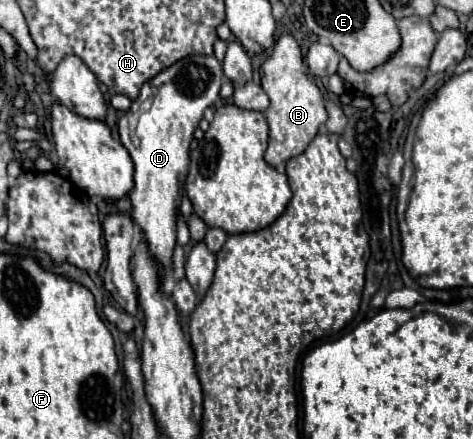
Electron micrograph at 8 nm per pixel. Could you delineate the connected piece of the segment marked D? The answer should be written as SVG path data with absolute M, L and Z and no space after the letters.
M214 55L186 57L160 71L154 79L146 81L140 89L140 95L118 121L120 141L134 161L130 217L134 219L140 233L146 235L146 243L150 243L150 255L162 263L162 281L166 277L166 269L172 267L172 251L176 247L176 219L190 165L190 141L204 111L218 99L222 77L222 65Z

